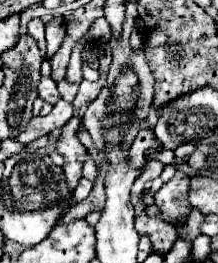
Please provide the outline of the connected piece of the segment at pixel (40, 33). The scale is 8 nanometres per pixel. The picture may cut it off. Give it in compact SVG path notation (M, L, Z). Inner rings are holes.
M32 19L32 21L28 23L28 33L36 39L38 47L40 47L42 53L44 53L44 23L42 23L40 19Z

